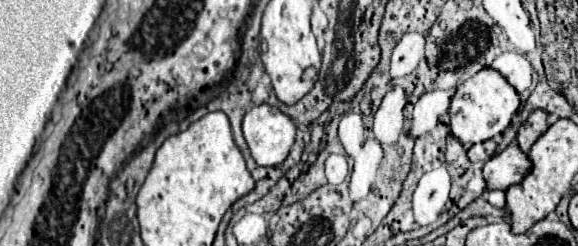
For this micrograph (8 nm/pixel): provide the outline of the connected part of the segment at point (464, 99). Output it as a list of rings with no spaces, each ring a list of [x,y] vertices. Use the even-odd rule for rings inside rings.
[[[484,68],[472,78],[468,78],[464,84],[456,88],[456,94],[452,96],[450,104],[450,128],[452,134],[462,144],[480,144],[484,140],[490,140],[498,134],[502,134],[508,126],[512,116],[516,114],[520,106],[518,92],[508,84],[508,80],[494,68]]]

